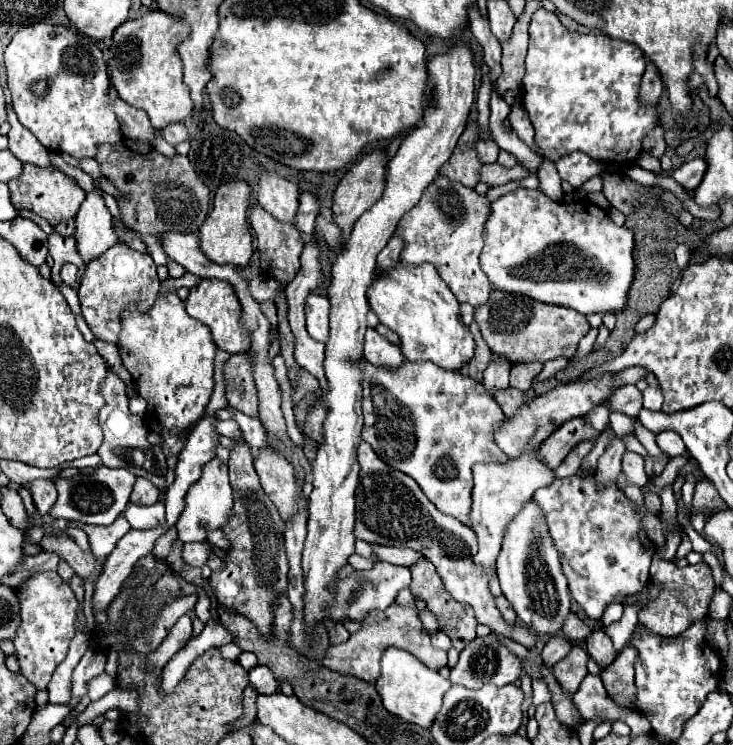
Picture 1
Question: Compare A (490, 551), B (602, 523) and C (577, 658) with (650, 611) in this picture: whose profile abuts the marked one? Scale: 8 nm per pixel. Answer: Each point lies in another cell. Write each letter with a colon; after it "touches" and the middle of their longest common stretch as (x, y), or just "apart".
A: apart
B: touches (649, 567)
C: apart

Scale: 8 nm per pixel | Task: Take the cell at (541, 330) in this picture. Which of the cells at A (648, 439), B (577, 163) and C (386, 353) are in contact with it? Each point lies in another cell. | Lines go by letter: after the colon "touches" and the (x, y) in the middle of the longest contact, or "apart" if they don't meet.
A: apart
B: apart
C: apart

